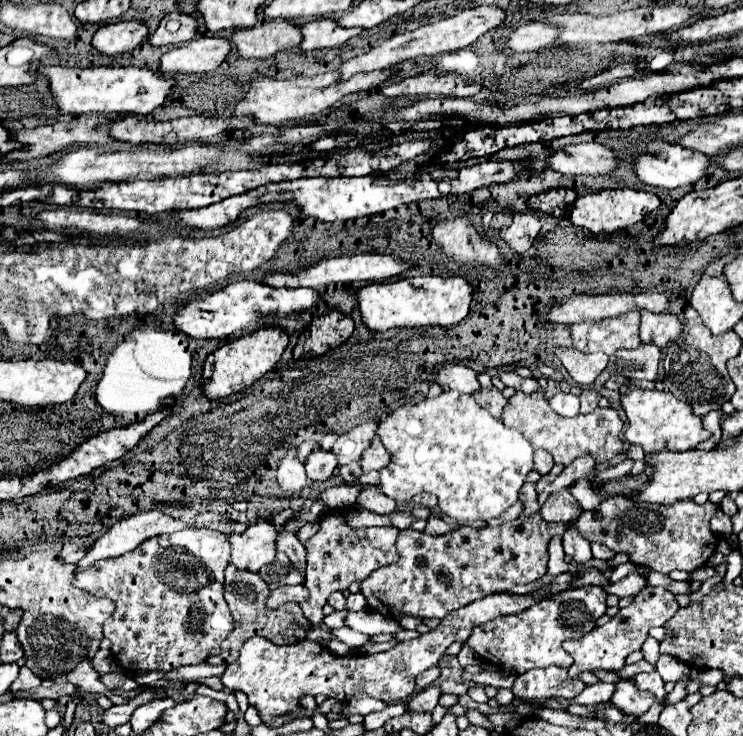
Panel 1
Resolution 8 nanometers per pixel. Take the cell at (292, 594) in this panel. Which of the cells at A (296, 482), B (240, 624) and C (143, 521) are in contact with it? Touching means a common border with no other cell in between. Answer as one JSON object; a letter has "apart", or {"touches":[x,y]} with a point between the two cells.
{"A":"apart","B":{"touches":[279,606]},"C":"apart"}

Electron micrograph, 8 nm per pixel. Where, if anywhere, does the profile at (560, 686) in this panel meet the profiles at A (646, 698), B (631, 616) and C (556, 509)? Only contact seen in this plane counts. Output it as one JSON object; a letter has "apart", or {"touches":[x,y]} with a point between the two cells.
{"A":"apart","B":{"touches":[570,675]},"C":"apart"}

